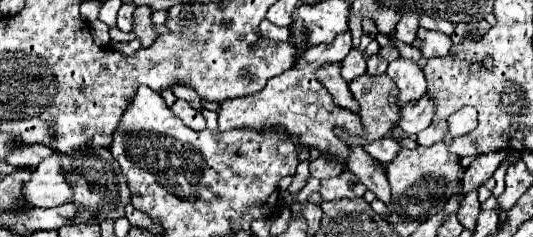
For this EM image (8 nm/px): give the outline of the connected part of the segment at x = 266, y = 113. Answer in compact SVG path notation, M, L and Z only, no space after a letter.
M343 32L339 34L331 44L321 44L321 46L313 46L307 48L307 52L303 52L303 56L299 58L299 62L285 70L281 76L275 76L273 80L269 80L269 84L255 94L249 96L241 96L241 98L233 98L233 100L223 100L219 104L219 130L233 130L233 128L253 128L253 130L273 130L275 126L283 126L287 130L287 136L295 136L301 142L305 142L311 148L319 148L319 150L329 150L333 154L333 160L337 162L347 162L347 144L341 142L335 132L333 126L341 126L351 130L353 134L361 134L361 122L359 116L339 108L333 104L333 98L329 96L329 92L325 92L325 88L317 82L315 78L315 70L325 64L325 62L341 62L347 52L351 50L351 32Z

